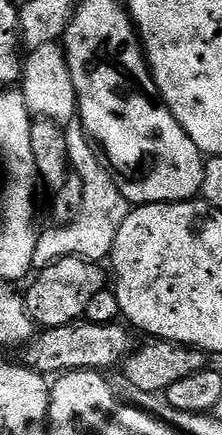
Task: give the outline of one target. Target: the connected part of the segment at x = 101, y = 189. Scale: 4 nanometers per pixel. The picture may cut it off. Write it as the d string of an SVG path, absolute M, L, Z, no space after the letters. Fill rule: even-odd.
M73 122L65 127L67 145L70 146L70 158L74 173L82 178L85 186L85 197L82 198L82 208L77 217L64 227L49 227L49 232L41 231L36 242L37 269L45 268L56 260L67 256L81 256L84 260L104 262L112 255L112 247L118 238L118 230L122 222L126 222L130 211L128 199L118 190L111 171L106 167L101 153L97 151L84 125Z

